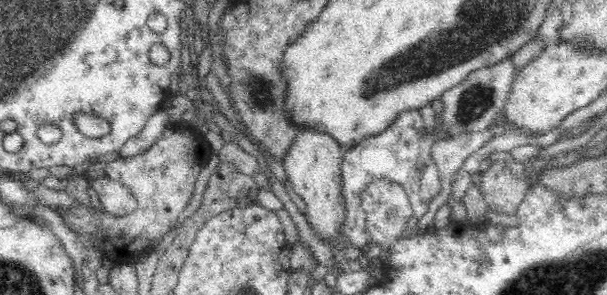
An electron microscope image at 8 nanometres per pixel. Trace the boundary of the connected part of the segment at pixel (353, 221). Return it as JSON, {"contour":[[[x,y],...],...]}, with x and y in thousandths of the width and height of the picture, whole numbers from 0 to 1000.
{"contour":[[[690,373],[662,376],[634,444],[601,464],[595,485],[565,515],[562,593],[572,739],[563,773],[562,814],[570,824],[570,837],[598,847],[611,824],[610,803],[601,786],[603,719],[598,712],[595,668],[605,631],[619,610],[643,610],[662,631],[689,749],[705,719],[710,681],[725,661],[728,647],[725,586],[708,522],[713,485],[722,471],[713,454],[690,451],[697,431],[700,410]]]}

